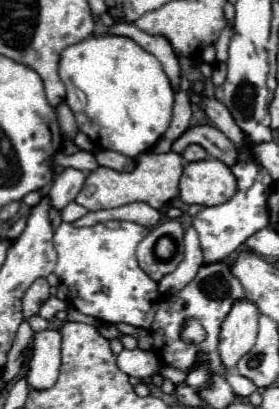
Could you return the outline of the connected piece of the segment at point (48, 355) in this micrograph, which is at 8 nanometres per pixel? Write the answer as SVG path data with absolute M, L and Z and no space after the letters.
M45 329L33 337L33 359L27 373L31 389L49 389L61 367L61 333L59 329Z

